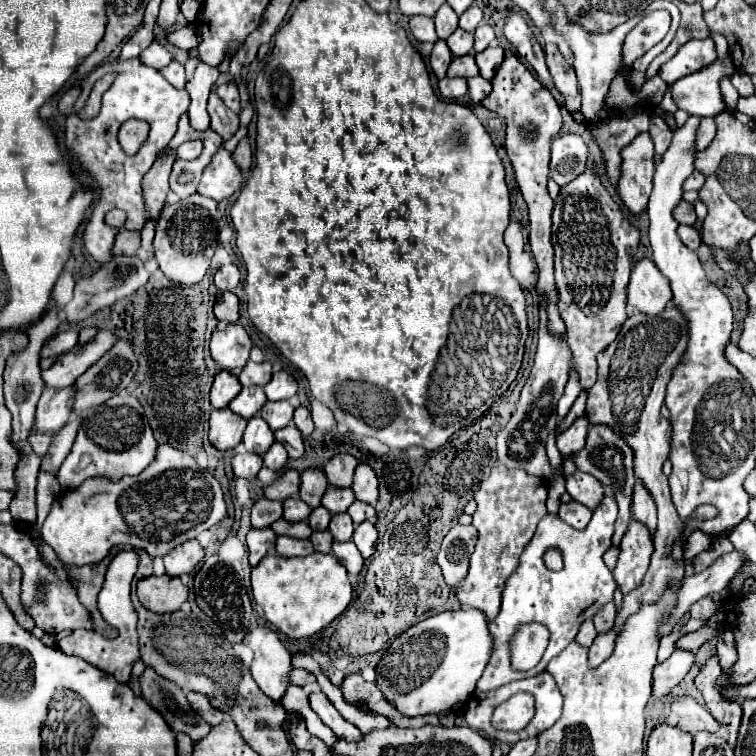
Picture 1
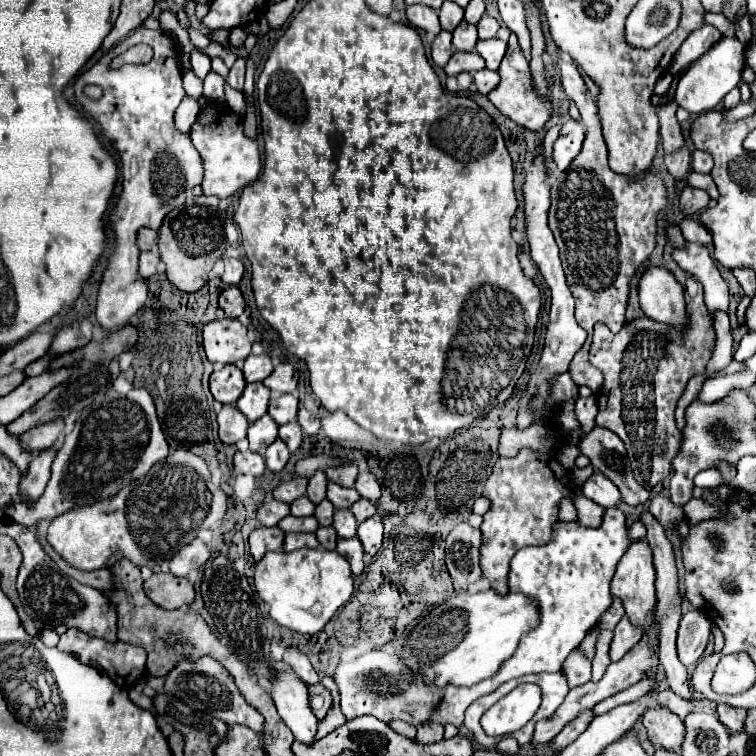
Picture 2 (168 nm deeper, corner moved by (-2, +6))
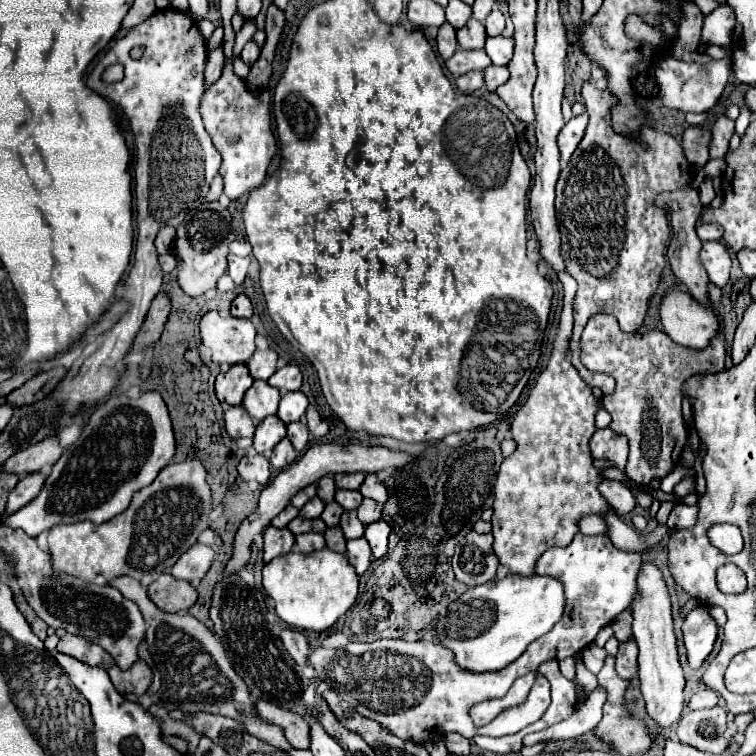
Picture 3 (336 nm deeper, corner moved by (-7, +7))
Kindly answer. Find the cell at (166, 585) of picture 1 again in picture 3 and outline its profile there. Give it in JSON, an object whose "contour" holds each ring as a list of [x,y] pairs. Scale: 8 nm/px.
{"contour":[[[161,573],[151,585],[149,585],[149,597],[151,601],[167,613],[187,611],[197,601],[197,589],[187,583],[179,581],[169,573]]]}

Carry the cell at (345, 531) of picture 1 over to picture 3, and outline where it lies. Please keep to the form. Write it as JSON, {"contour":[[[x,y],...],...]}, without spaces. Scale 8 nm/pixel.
{"contour":[[[345,511],[345,513],[341,515],[341,523],[339,523],[339,527],[343,529],[343,533],[345,533],[347,539],[363,537],[363,531],[365,531],[363,523],[357,519],[357,511]]]}

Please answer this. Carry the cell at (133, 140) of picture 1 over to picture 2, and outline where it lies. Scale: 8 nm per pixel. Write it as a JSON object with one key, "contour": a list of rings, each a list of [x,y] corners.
{"contour":[[[186,96],[186,98],[180,102],[180,106],[178,106],[178,110],[176,110],[176,116],[174,116],[178,130],[190,132],[190,126],[194,124],[194,120],[196,120],[196,116],[198,116],[198,112],[200,112],[198,100],[200,100],[200,96],[198,96],[198,98]]]}

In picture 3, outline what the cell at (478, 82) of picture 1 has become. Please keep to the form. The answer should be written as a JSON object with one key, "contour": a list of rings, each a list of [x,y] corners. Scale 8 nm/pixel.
{"contour":[[[489,65],[485,71],[485,87],[489,91],[495,91],[499,85],[503,85],[507,79],[509,79],[509,71],[507,67],[497,67],[497,65]]]}

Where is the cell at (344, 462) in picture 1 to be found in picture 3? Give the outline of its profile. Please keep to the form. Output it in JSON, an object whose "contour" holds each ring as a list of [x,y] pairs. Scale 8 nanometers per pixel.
{"contour":[[[337,473],[333,475],[333,479],[339,489],[357,489],[363,483],[365,475],[363,473]]]}

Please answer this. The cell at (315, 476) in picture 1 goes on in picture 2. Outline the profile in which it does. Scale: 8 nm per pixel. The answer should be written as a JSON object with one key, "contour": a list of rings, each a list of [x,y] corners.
{"contour":[[[318,470],[310,482],[308,482],[308,498],[314,502],[314,504],[320,504],[324,498],[326,498],[326,486],[328,486],[328,478],[322,470]]]}

